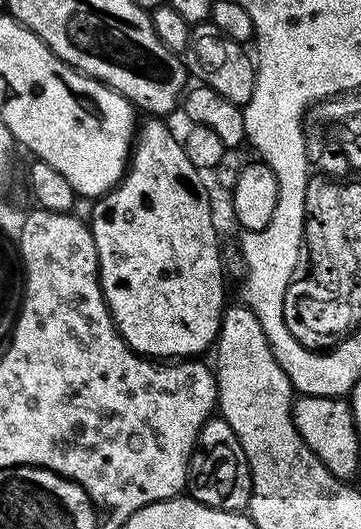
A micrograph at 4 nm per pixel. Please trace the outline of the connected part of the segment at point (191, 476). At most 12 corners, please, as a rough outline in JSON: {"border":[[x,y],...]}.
{"border":[[207,419],[187,494],[247,512],[252,474],[226,420]]}

